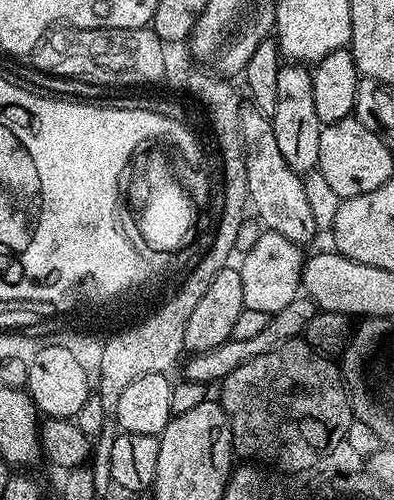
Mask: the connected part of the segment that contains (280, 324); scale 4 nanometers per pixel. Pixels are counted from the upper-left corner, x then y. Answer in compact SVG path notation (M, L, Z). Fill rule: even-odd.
M300 295L296 299L292 299L292 303L288 303L288 307L269 314L263 329L257 332L252 339L231 339L220 347L212 347L212 351L187 356L185 358L185 361L187 360L186 373L184 373L185 380L201 381L203 383L221 382L232 371L236 371L236 367L246 363L248 359L255 358L256 355L262 355L269 349L275 349L276 346L283 345L285 341L301 338L308 323L314 318L315 312L316 306L312 298Z

